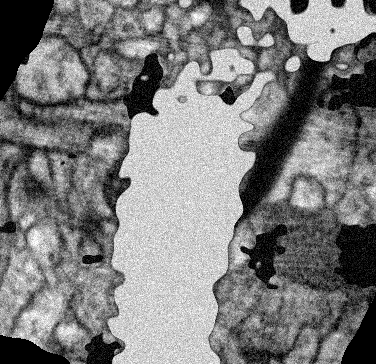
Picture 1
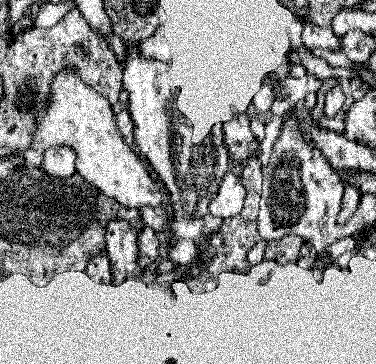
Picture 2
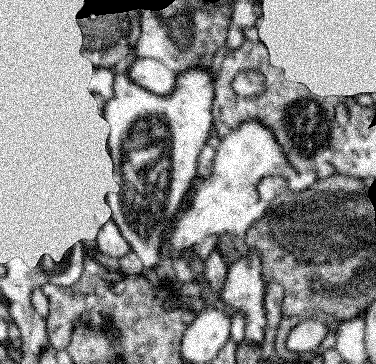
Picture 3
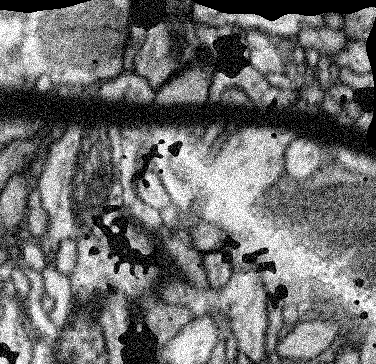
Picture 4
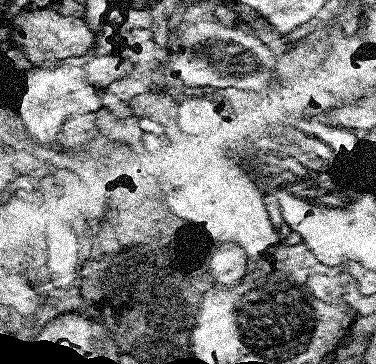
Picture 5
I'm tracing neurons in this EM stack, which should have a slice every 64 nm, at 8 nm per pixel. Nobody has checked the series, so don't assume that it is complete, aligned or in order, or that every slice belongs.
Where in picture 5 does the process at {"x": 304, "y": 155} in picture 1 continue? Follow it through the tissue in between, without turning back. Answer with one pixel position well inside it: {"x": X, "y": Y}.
{"x": 200, "y": 183}

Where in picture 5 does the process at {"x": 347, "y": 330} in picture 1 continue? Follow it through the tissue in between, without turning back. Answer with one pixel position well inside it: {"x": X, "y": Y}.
{"x": 13, "y": 290}

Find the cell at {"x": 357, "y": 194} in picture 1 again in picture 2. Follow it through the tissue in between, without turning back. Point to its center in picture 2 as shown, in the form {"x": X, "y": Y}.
{"x": 0, "y": 169}

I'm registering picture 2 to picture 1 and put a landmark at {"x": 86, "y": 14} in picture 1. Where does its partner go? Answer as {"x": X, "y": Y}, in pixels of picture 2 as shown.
{"x": 372, "y": 53}

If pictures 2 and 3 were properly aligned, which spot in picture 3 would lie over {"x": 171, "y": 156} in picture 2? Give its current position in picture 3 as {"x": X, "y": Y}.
{"x": 166, "y": 195}

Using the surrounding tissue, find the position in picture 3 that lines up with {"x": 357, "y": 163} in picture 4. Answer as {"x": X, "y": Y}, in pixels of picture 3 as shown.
{"x": 351, "y": 174}

